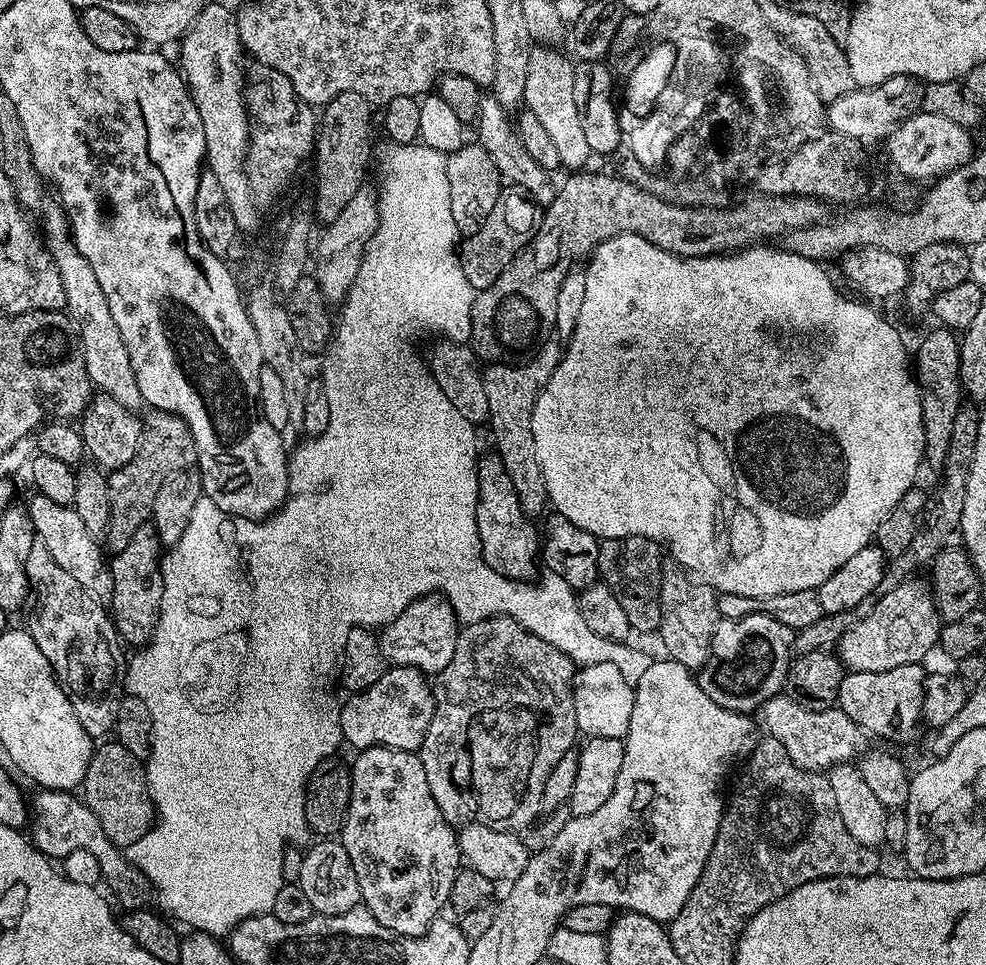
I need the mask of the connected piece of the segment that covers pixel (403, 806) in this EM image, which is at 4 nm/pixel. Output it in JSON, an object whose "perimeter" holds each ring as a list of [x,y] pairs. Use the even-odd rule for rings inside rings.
{"perimeter":[[[374,746],[373,748],[359,749],[355,756],[356,761],[351,761],[350,764],[352,785],[350,786],[348,812],[344,816],[344,825],[340,827],[338,839],[341,846],[346,850],[346,854],[350,854],[350,866],[354,866],[354,878],[358,878],[358,890],[363,907],[368,908],[370,914],[374,914],[374,918],[378,918],[378,922],[382,922],[382,926],[386,926],[386,930],[390,930],[394,934],[399,936],[424,936],[430,925],[443,913],[440,911],[446,908],[450,898],[450,886],[454,886],[454,878],[462,864],[457,829],[442,814],[440,800],[432,784],[426,782],[426,770],[422,770],[422,762],[417,753],[394,750],[386,746]]]}

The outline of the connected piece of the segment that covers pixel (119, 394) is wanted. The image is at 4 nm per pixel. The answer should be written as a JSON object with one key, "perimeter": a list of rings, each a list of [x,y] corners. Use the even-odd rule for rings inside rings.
{"perimeter":[[[45,203],[42,208],[42,213],[44,212],[42,239],[44,247],[48,249],[58,266],[58,274],[62,278],[62,290],[66,290],[64,299],[66,316],[80,338],[80,349],[84,355],[88,376],[103,395],[114,398],[114,402],[122,402],[122,406],[127,408],[139,409],[144,404],[144,399],[138,390],[138,378],[134,374],[134,366],[130,366],[130,354],[126,350],[126,342],[122,342],[122,334],[118,334],[118,322],[114,322],[114,314],[110,314],[110,302],[106,302],[106,294],[102,294],[102,286],[98,286],[98,278],[94,275],[94,270],[90,270],[90,262],[82,258],[78,246],[72,240],[72,225],[68,223],[68,215],[64,213],[59,203],[47,204]]]}

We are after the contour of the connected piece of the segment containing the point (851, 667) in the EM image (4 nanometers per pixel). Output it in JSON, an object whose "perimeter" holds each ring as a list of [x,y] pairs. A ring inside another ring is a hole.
{"perimeter":[[[920,578],[902,581],[890,594],[873,603],[870,614],[853,622],[838,641],[838,655],[848,672],[881,672],[894,666],[920,664],[940,639],[942,621],[927,583]]]}

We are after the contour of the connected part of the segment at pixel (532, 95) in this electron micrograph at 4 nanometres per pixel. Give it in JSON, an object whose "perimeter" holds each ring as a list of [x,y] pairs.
{"perimeter":[[[556,46],[533,47],[526,70],[526,90],[523,107],[538,114],[542,127],[550,134],[554,146],[560,155],[560,163],[568,170],[580,170],[593,155],[590,145],[586,143],[586,133],[582,131],[582,118],[578,102],[574,98],[574,78],[576,69],[567,55],[563,56]]]}

